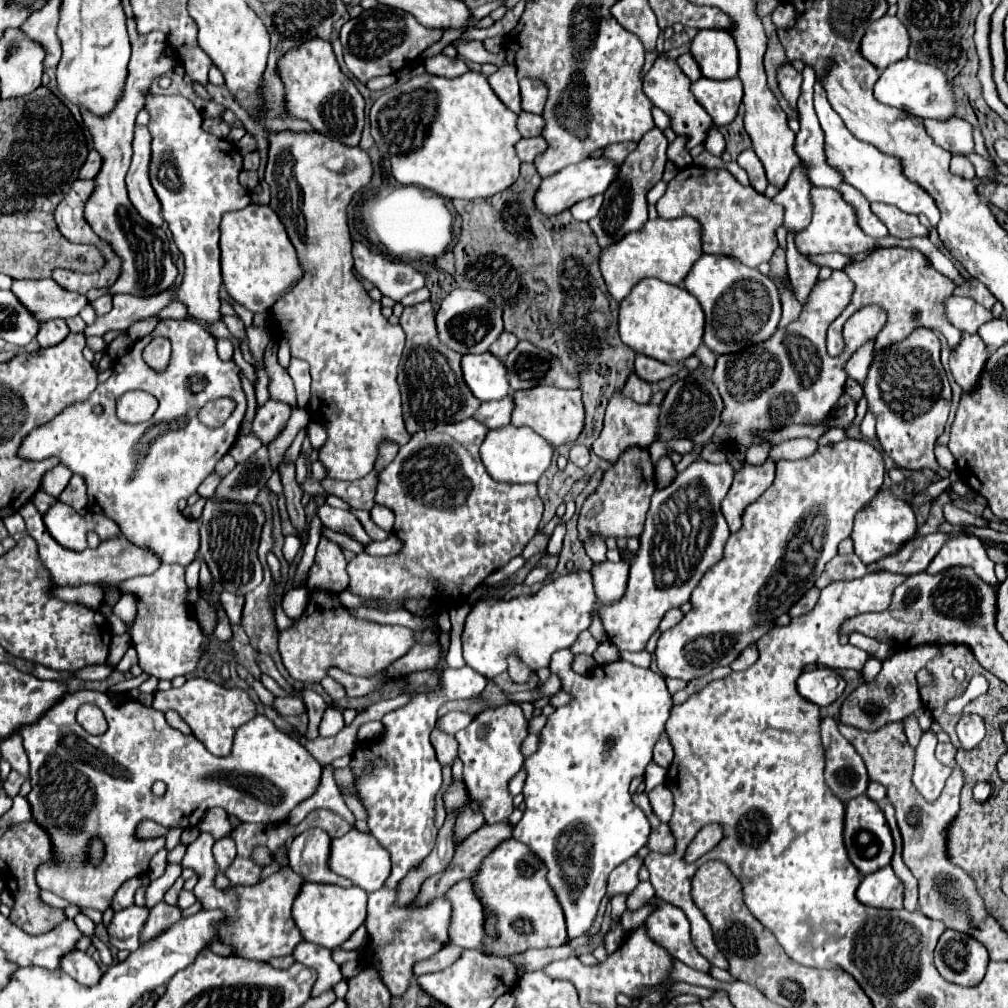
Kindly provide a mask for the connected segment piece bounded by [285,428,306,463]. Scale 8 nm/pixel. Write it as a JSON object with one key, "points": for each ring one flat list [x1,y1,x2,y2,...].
{"points":[[303,428,300,430,291,446,285,452,286,461,292,461,294,463,297,460,297,457,300,454,301,447,305,438,306,438,305,428]]}

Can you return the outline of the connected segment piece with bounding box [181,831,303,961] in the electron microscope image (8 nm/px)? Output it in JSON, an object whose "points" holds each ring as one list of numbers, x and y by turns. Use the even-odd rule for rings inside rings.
{"points":[[201,833,197,841,193,841,187,847,187,853,181,861,183,868,191,868,195,873,199,873,199,883,195,885,193,893,197,899,203,903,207,909,223,909,225,911,225,923,221,925,221,941,227,945,233,945,239,957,245,959,255,959,255,961,269,961,271,957,279,955,291,955,293,947,303,941,299,929,295,927,295,921,291,917,291,905,297,895,297,889,301,887,303,879,291,871,277,871,265,881,253,885,253,887,231,887,229,891,221,891,213,887,213,877,217,873,217,863,213,859,211,847,213,847,213,835,211,833]]}

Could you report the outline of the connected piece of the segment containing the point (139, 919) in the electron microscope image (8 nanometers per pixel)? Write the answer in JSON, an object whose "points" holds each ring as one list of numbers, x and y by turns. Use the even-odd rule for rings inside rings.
{"points":[[131,905,127,909,121,909,113,915,111,923,107,925,109,943,117,949,135,951,139,947,139,933,143,929,143,923,149,915,147,907]]}

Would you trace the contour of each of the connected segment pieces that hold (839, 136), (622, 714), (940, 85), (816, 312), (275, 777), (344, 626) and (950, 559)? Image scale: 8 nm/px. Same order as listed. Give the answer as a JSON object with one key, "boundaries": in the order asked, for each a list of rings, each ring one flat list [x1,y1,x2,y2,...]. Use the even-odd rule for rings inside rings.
{"boundaries":[[[817,77,817,81,815,81,813,99,815,99,815,111,817,111,817,117,819,117,821,129,825,131,825,155,827,155,829,165,837,167,843,173,845,181,849,185,853,185,857,191,861,191,869,203,889,203,889,205,895,205,897,209,901,209,905,213,925,215,931,221,931,227,937,227,939,209,937,209,935,201,931,199,931,195,903,175,901,163,895,157,883,155,873,145,863,143,863,141,859,141,857,137,851,135,851,131,845,127,841,117,827,103,825,89,821,87,821,77]],[[563,649,563,651,557,651,551,659,551,665,549,665,551,673,557,675,561,679,561,689,565,693,571,695,571,701,565,705,565,707,557,707,549,717,547,717,547,723,545,727,541,729,539,733,539,747,537,751,525,759,525,771,527,771,527,779,525,779,525,787,523,787,523,797,525,797,525,811,523,811,523,819,515,825,515,831,513,831,513,839,525,843,529,847,529,851,533,851,533,855,537,855,545,867,547,867,547,881,551,885,551,889,555,891,557,895,557,901,561,903,561,909,565,911,565,925,567,925,567,933,571,939,575,937,581,937,593,923,595,919,595,913,599,909,599,903,601,899,605,897,605,887,607,887,607,877,609,873,623,861,627,861,629,857,633,857,645,843,647,843,647,837,649,837,649,823,645,819,645,813,641,813,639,807,633,805,631,801,631,793,629,793,629,783,635,775,643,775,645,773,645,767,647,763,651,761,653,757,653,745,657,743,659,739,659,733,665,729,665,721,669,719,671,715,671,695,667,691,667,685,665,685,665,677,659,675,659,673,653,673,651,669,641,669,641,667,635,667,631,663,607,663,607,665,597,665,591,673,587,675,577,675,573,669,571,669,571,651,569,649]],[[913,59,897,61,889,67,885,67,873,85,873,95,879,103,909,111,917,117,929,117,929,119,949,119,955,115,955,99,951,93,951,83,945,79,943,71,929,63,919,63]],[[833,271,833,275,829,279,815,283,807,301,803,303,803,311,797,321,789,323,783,329,779,327,767,341,755,343,739,353,729,353,729,355,717,357,711,379,717,385,719,395,723,397,723,403,725,403,723,423,729,425,729,437,725,441,727,447,737,445,737,447,749,449,753,445,763,445,763,443,769,443,767,439,757,435,763,429,777,431,787,425,815,425,831,415,831,411,835,409,835,405,839,403,839,399,843,395,843,387,845,387,845,379,847,379,847,375,843,371,843,363,867,339,875,339,877,333,881,331,881,327,885,325,885,311,881,311,879,307,861,309,857,315,851,317,849,329,845,331,845,351,837,357,831,357,825,349,825,333,827,333,827,327,833,323,833,319,847,307,851,293,853,293,851,279,843,271]],[[81,689,81,691,75,691,75,693,67,693,65,699,61,699,61,703,55,703,49,711,45,711,45,715,41,715,41,719,37,719,37,723,27,723,25,727,21,727,19,735,21,735,21,739,23,739,23,747,25,747,25,751,27,751,27,757,29,757,30,763,29,781,32,790,27,798,33,798,33,813,35,813,35,819,37,819,37,823,39,823,41,827,45,827,45,829,49,831,51,841,53,841,53,847,57,849,57,853,55,853,55,867,43,865,43,867,37,871,37,885,39,885,41,889,47,889,47,891,51,891,51,893,55,893,55,895,67,899,67,901,73,903,73,905,79,905,79,907,93,907,93,909,99,909,99,911,105,911,105,909,111,905,115,891,117,891,127,879,147,873,151,857,153,857,159,849,165,847,165,837,155,837,155,839,139,839,139,837,137,837,137,825,139,825,143,819,151,819,151,821,155,821,155,823,159,823,159,825,163,825,163,827,179,827,179,825,183,827,183,825,191,825,191,821,193,821,193,827,195,827,207,809,211,809,211,807,223,807,227,813,237,815,241,821,249,821,249,823,279,823,279,821,287,819,289,811,291,811,297,803,305,801,307,797,311,797,311,795,317,791,317,787,319,787,319,777,321,777,319,763,309,755,309,751,307,751,297,739,293,739,293,737,281,733,265,715,257,715,255,719,251,719,249,723,245,723,243,727,237,729,235,741,233,741,233,749,231,749,231,753,229,753,227,757,215,757,213,753,209,753,209,751,203,747,203,743,201,743,199,739,195,739,193,735,183,735,179,729,173,729,173,727,165,721,165,715,163,715,161,711,155,711,153,707,141,705,141,703,135,701,135,699,127,699,127,701,123,701,121,705,113,705,111,699,109,699,105,693,101,693,101,691,89,691,89,689],[83,703,93,703,93,705,101,707,103,715,107,715,107,725,109,725,109,727,107,727,107,731,105,731,103,735,93,737,93,735,89,735,89,733,75,721,75,713,77,713,77,709,79,709],[155,781,165,781,165,783,167,783,167,793,165,793,163,797,153,795,151,785,153,785],[93,835,99,835,101,841,105,843,105,857,103,857,103,861,101,861,99,865,95,865,95,867,89,865,89,863,85,863,85,851,87,851,89,839,91,839]],[[315,591,307,603,305,613,299,621,279,633,279,653,285,669,295,681,319,683,329,667,339,667,345,673,373,677,375,673,389,667,395,659,403,657,409,647,415,645,413,631,399,625,377,625,365,619,355,619,339,603,335,593]],[[951,531,947,543,941,547,927,571,941,573,951,567,971,567,991,587,999,585,993,573,993,561,987,557,983,543,977,537,967,537,959,531]]]}

